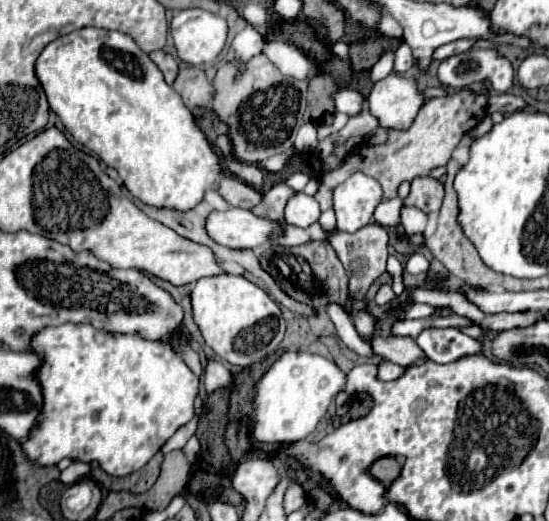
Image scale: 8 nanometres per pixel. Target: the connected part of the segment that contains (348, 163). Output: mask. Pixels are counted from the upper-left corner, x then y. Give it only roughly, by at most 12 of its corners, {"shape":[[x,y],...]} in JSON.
{"shape":[[470,89],[422,105],[408,131],[362,143],[322,177],[316,199],[350,173],[376,175],[384,199],[402,181],[446,165],[486,115]]}

